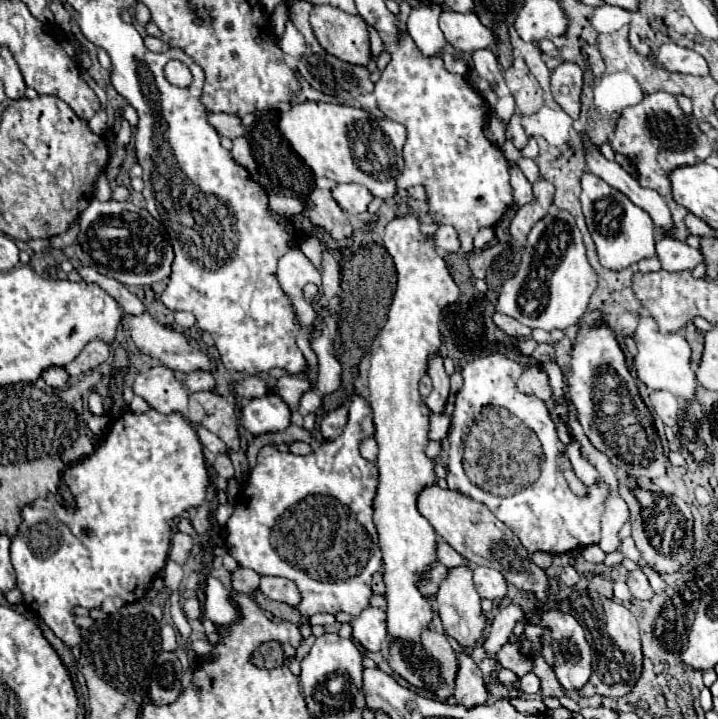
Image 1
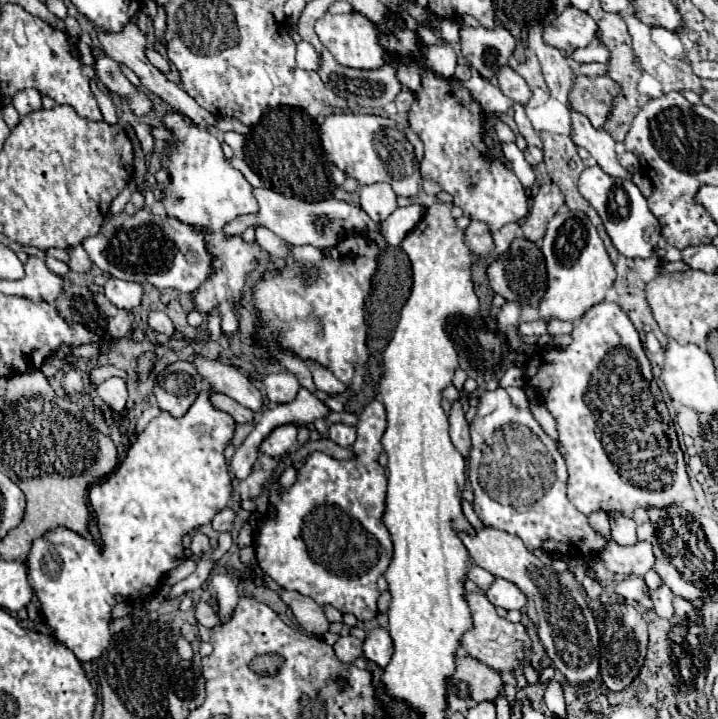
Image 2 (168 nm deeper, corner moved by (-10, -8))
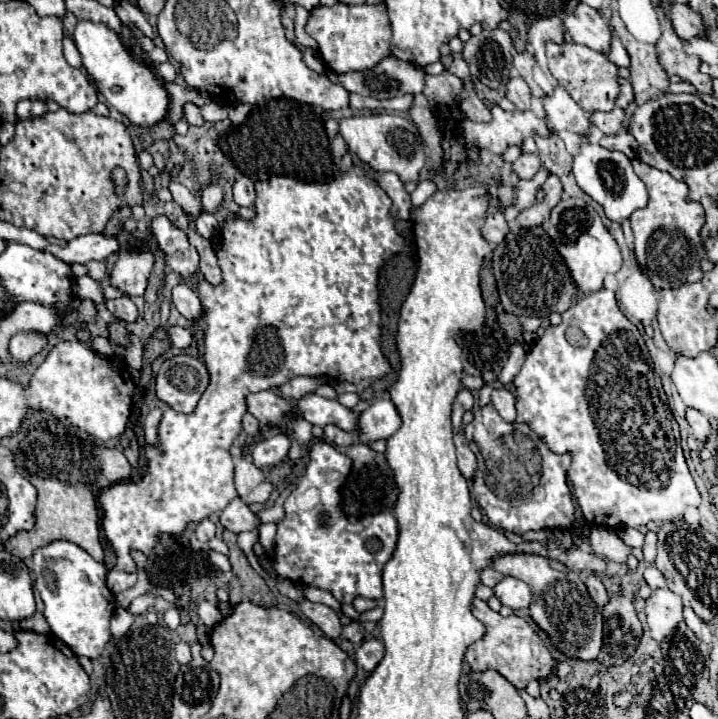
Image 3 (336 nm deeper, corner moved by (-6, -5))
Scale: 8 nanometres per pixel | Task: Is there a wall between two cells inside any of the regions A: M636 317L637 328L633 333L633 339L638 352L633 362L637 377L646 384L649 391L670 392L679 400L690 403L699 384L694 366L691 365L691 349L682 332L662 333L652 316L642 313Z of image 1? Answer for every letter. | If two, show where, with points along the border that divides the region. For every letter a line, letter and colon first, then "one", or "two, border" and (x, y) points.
A: one

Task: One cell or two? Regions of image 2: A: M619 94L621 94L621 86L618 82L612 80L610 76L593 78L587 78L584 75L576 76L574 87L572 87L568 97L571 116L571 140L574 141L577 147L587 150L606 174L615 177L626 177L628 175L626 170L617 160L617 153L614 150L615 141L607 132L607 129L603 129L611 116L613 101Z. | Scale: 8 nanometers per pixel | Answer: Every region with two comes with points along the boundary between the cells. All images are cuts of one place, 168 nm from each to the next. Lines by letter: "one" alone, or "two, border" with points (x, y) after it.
A: two, border (569, 107), (580, 111), (595, 127), (602, 129)

